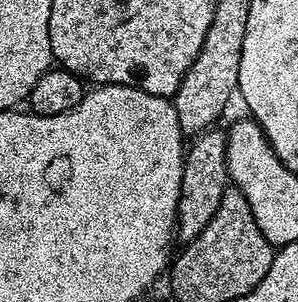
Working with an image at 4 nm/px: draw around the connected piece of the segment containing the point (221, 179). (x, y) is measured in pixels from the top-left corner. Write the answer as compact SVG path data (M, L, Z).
M210 128L196 135L188 143L183 164L183 180L181 195L177 205L177 229L175 238L178 243L188 244L211 224L211 216L219 212L219 200L223 200L223 192L230 189L229 169L227 168L227 140L224 129Z

